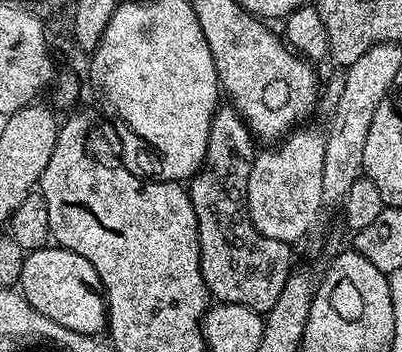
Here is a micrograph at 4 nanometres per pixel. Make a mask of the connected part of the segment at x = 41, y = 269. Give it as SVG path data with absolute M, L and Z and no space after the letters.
M48 244L39 250L32 250L24 257L18 289L29 304L49 320L72 329L73 332L99 336L107 324L107 304L103 287L99 284L97 268L77 256L77 252L64 250L58 244Z

